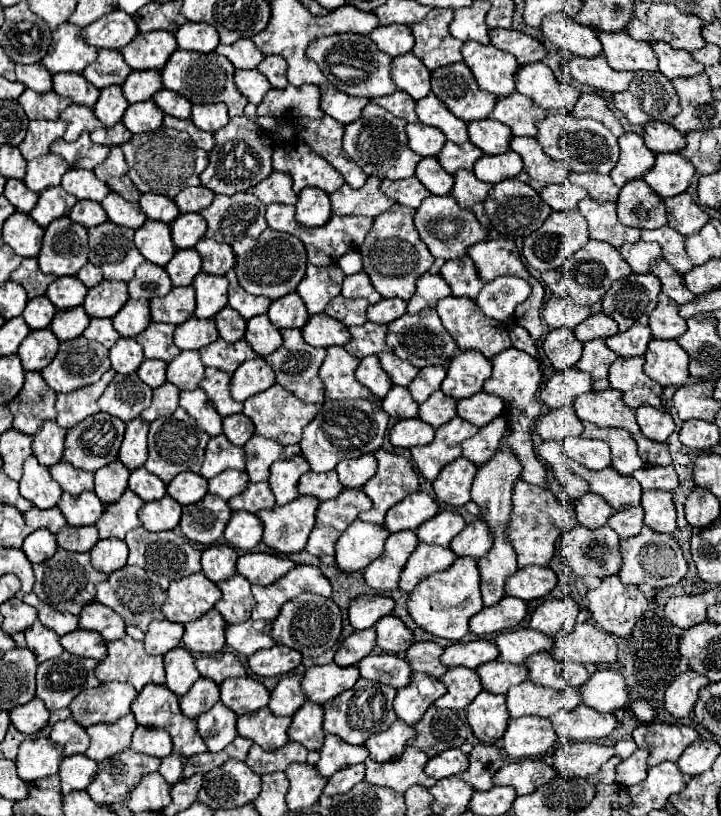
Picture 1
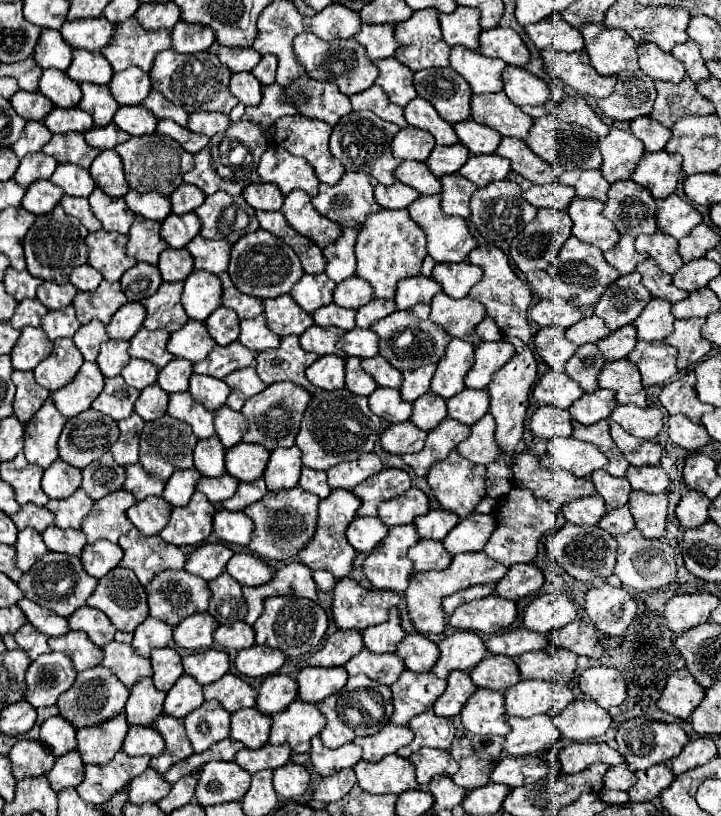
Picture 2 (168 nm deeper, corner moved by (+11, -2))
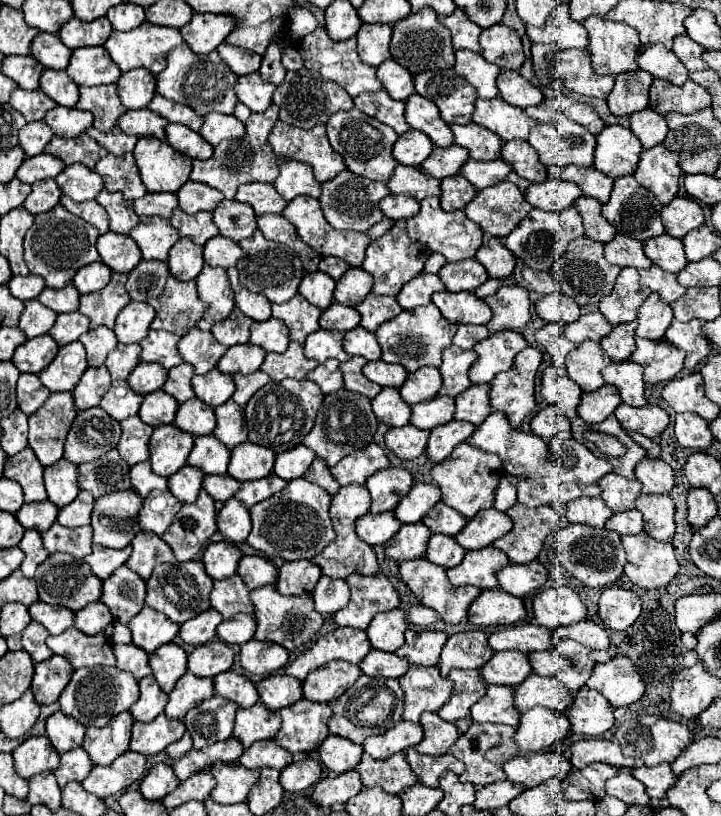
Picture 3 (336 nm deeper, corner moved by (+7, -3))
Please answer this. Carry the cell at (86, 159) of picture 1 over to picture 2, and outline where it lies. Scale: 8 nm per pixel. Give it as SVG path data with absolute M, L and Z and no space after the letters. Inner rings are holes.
M67 132L53 136L43 148L45 154L53 156L59 164L77 164L81 168L89 168L91 162L99 156L97 148L91 148L81 132Z

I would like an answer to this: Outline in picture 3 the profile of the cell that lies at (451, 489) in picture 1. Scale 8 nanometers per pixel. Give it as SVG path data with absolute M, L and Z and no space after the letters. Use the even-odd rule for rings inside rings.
M467 443L457 445L455 451L443 463L437 463L431 469L431 477L441 489L441 501L445 501L449 507L459 511L467 519L471 519L481 509L489 509L493 505L495 489L497 489L503 473L505 471L501 471L501 461L497 461L495 455L481 453L479 449L475 449Z

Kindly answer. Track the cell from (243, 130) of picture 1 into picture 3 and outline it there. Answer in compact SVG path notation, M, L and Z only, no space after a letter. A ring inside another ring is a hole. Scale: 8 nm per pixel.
M271 103L263 113L251 113L247 123L245 123L245 127L247 127L245 137L221 141L215 147L213 157L207 159L207 161L197 161L195 159L189 179L205 183L213 189L219 189L225 197L235 197L237 187L245 185L245 183L253 183L253 181L273 183L279 169L277 169L277 157L275 157L273 149L269 147L267 135L273 131L277 119L279 119L279 107L275 103Z

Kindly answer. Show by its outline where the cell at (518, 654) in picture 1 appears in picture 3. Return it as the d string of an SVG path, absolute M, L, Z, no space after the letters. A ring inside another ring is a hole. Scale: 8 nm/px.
M527 623L527 625L503 627L495 633L491 633L489 645L493 651L515 649L521 653L531 653L531 651L545 651L553 643L551 643L551 631L547 627Z

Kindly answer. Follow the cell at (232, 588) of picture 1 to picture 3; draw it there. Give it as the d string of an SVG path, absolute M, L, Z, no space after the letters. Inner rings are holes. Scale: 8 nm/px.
M239 575L213 583L211 607L217 609L223 619L233 619L237 613L255 613L255 607L249 599L249 589L243 585Z

